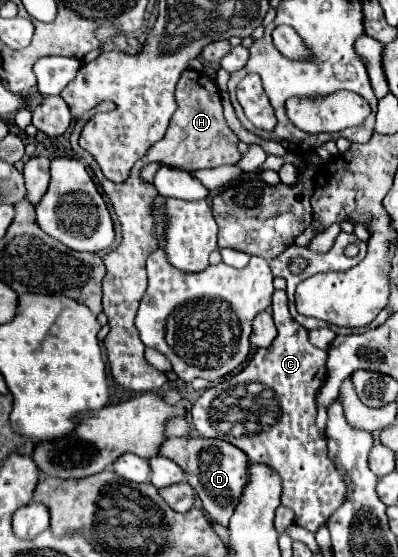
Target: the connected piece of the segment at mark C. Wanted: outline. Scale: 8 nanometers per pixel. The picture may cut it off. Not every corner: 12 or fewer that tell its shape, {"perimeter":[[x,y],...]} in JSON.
{"perimeter":[[273,292],[277,338],[193,404],[199,436],[283,478],[315,534],[345,476],[315,424],[327,350]]}

